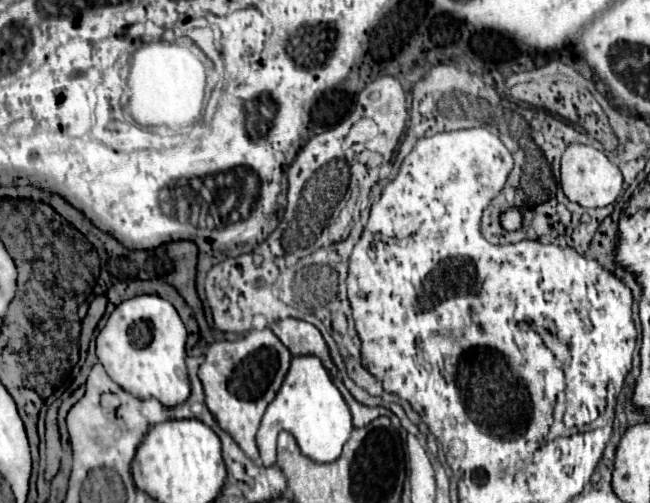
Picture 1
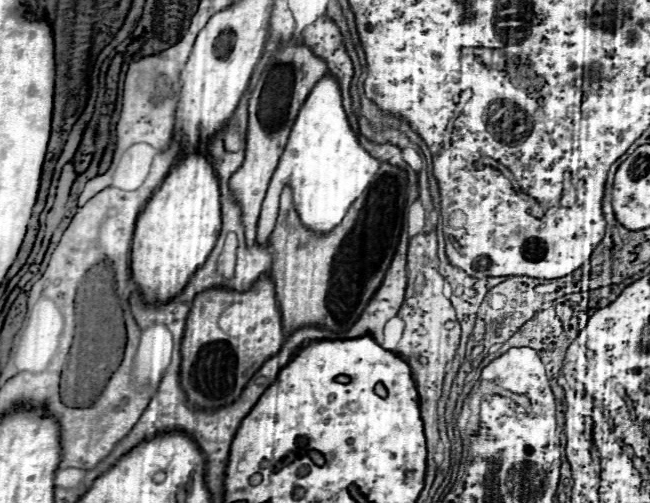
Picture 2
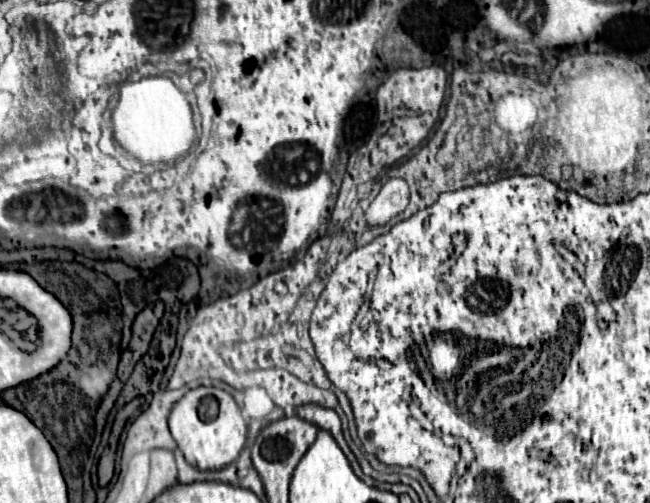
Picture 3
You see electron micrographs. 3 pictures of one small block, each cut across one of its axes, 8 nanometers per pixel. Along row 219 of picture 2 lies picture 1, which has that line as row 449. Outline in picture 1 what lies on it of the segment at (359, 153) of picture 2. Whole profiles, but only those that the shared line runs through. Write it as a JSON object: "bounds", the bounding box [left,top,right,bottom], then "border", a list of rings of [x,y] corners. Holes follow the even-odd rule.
{"bounds":[256,356,354,468],"border":[[[296,356],[292,358],[288,376],[280,388],[280,396],[268,406],[264,420],[260,424],[260,432],[256,434],[260,460],[266,468],[276,462],[276,432],[290,432],[302,454],[318,464],[330,464],[340,458],[344,444],[350,440],[354,430],[352,414],[340,394],[340,390],[330,380],[326,368],[316,360],[316,356]]]}

